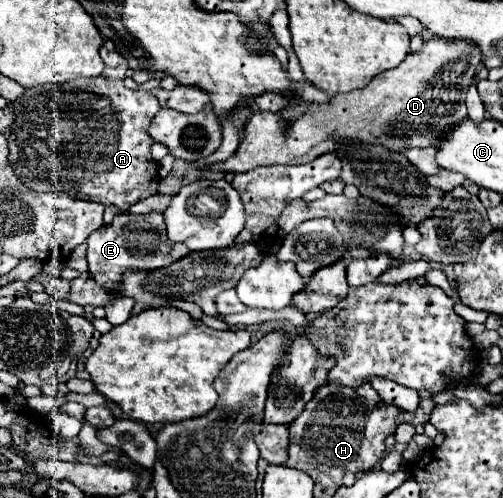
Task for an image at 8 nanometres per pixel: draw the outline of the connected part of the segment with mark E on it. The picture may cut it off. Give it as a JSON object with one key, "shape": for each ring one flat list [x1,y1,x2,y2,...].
{"shape":[[118,214,114,216,112,226,100,228,88,236,88,272,90,276,104,288,118,288,122,282,122,274,132,272,152,272,166,268,168,264,188,256,188,248,184,244,172,244,166,236,164,218,160,214,134,216,134,214]]}

